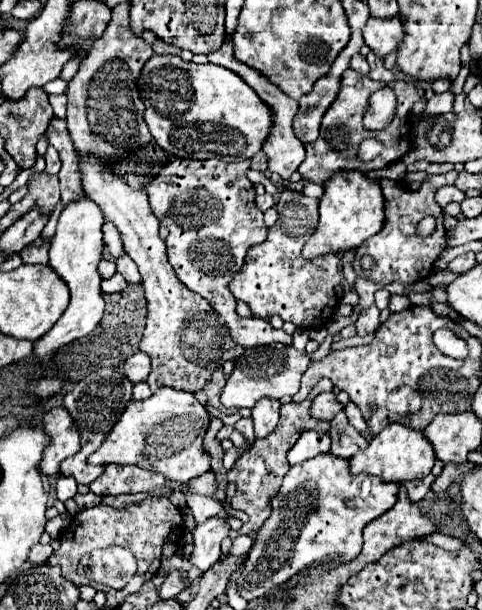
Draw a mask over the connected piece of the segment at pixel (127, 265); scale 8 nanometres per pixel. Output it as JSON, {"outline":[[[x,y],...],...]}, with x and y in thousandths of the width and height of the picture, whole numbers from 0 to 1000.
{"outline":[[[261,411],[241,425],[241,438],[245,438],[245,448],[253,448],[253,451],[261,454],[261,461],[266,461],[266,464],[290,464],[290,461],[295,461],[295,454],[290,454],[290,448],[286,448],[282,431],[266,421],[266,415],[261,415]]]}

